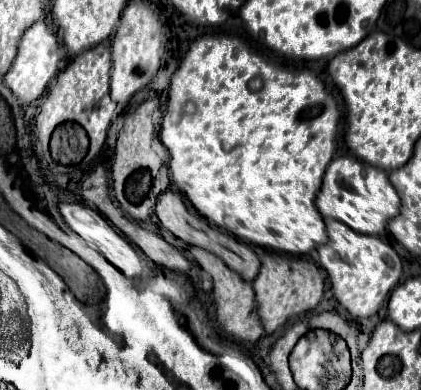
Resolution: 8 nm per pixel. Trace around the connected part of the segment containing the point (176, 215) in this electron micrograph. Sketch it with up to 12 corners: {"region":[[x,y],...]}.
{"region":[[178,193],[156,203],[160,225],[188,245],[222,257],[252,283],[260,259],[232,235],[212,229]]}

